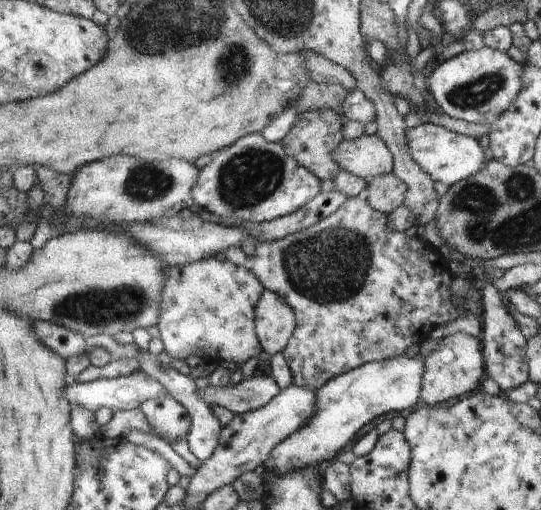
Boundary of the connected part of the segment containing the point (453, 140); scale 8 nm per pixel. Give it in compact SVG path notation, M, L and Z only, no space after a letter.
M424 123L407 128L407 139L412 158L416 159L420 168L423 168L432 180L443 182L449 187L480 173L489 162L484 150L487 146L486 141L446 130L443 126Z

